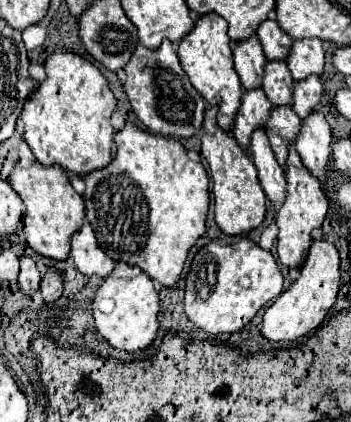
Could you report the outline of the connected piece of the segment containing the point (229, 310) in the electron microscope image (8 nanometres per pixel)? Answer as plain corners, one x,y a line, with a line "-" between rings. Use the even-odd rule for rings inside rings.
236,238
230,246
210,240
202,246
186,276
186,316
208,334
232,334
244,328
254,314
282,292
282,272
270,250
256,246
250,238

